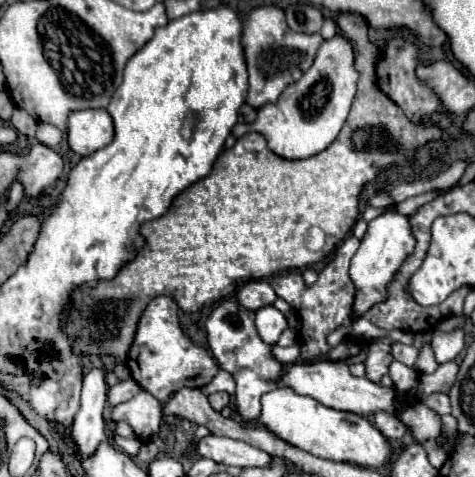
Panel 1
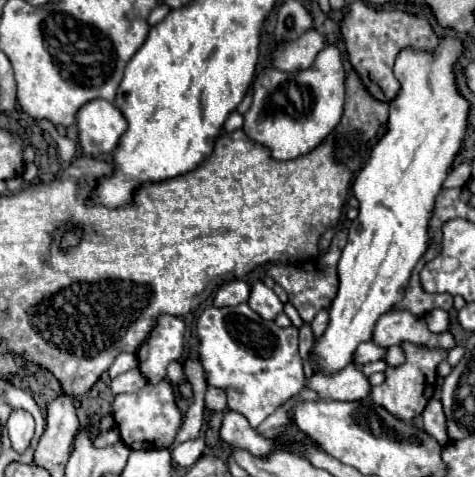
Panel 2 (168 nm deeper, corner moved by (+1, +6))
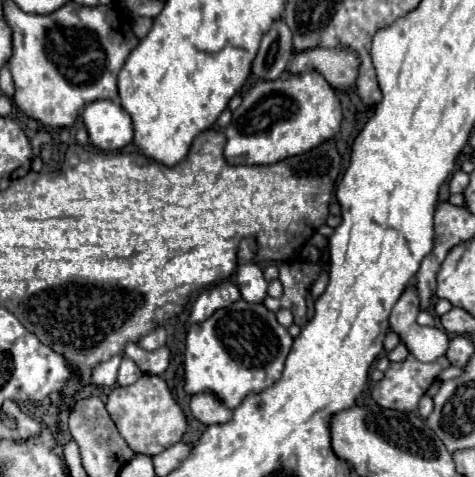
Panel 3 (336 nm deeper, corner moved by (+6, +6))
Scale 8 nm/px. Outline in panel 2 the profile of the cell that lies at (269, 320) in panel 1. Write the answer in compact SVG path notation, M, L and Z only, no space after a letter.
M253 282L251 298L247 304L265 320L275 320L275 316L283 312L283 304L277 298L277 294L263 282Z

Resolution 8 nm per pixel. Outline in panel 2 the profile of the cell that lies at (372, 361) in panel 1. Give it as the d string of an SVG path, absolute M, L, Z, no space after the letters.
M405 310L381 316L381 320L377 320L373 330L373 344L381 348L389 348L401 342L413 342L427 348L439 346L445 350L451 350L455 346L455 340L449 332L433 334L429 332L423 318L417 318Z

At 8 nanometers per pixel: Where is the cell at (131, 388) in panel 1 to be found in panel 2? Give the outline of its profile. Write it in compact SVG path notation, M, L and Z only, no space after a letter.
M133 368L133 370L129 370L129 372L125 372L125 374L117 376L117 378L113 378L109 388L111 388L113 396L117 396L117 394L125 394L125 392L137 392L145 384L147 384L147 380L141 376L141 372L137 368Z

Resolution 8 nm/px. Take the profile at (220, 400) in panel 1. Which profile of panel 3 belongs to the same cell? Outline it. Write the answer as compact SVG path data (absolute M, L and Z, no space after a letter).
M196 394L190 400L190 410L196 420L202 424L224 424L232 418L232 410L224 408L224 404L212 394Z

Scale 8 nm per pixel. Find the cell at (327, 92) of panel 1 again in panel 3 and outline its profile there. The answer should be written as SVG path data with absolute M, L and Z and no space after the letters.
M284 72L280 78L272 82L254 82L252 88L244 94L242 104L232 112L232 122L226 126L226 146L224 156L228 164L274 164L290 156L298 156L310 152L312 148L328 142L340 132L342 110L332 86L318 72L292 74Z

